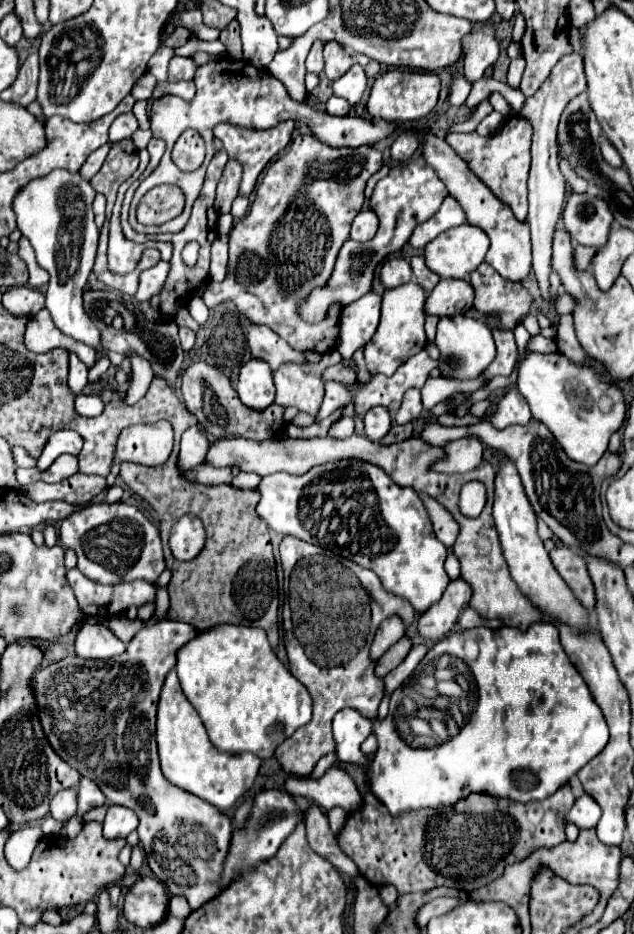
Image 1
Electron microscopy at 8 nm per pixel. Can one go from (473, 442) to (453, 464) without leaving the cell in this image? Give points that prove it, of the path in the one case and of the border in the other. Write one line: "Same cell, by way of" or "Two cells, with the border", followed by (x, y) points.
Same cell, by way of (463, 455)

